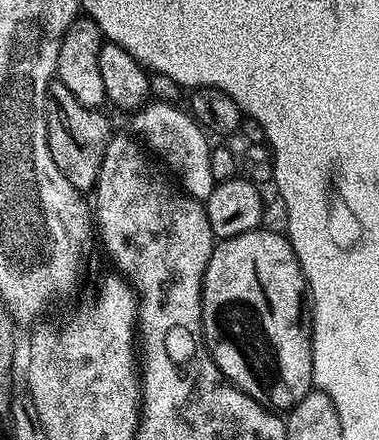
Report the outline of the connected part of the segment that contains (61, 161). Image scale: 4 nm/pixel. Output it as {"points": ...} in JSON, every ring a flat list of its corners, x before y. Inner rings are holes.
{"points":[[60,81,51,87,51,122,49,124,49,148,51,157,55,157,55,165,71,181,71,185,78,191,85,193,96,188,99,177,99,165,103,163,103,153,107,149,111,138,109,123,101,116,97,109,85,107,71,94,71,89]]}

